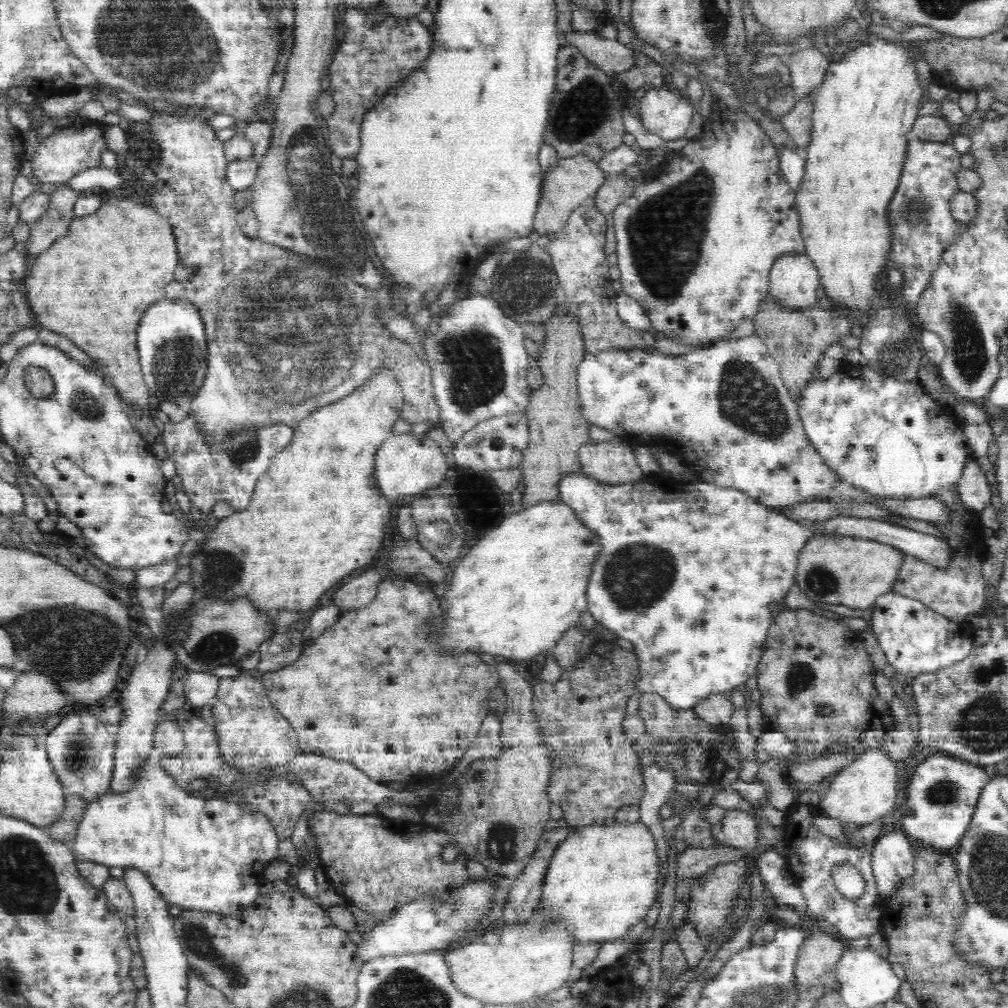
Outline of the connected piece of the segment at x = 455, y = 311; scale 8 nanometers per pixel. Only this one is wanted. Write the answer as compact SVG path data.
M468 296L450 306L444 318L439 318L438 330L433 326L436 334L428 334L424 338L424 356L432 374L432 394L436 397L436 404L440 407L438 422L444 434L454 444L463 438L464 433L474 428L483 420L493 416L511 415L526 410L530 402L532 387L527 382L528 368L532 364L531 358L524 347L524 329L511 317L504 314L500 305L492 297Z

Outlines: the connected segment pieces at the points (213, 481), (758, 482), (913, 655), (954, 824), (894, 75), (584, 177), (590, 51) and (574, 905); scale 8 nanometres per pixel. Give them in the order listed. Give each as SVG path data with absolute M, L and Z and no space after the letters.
M188 413L180 422L166 423L159 440L166 447L167 458L174 463L177 475L182 478L181 489L190 498L197 514L206 514L211 513L214 504L220 500L228 502L236 510L244 510L258 479L268 470L271 458L280 452L280 448L288 446L293 435L294 428L276 422L270 426L266 424L232 432L222 442L205 442L203 434L197 431L197 422Z
M756 334L740 339L721 341L708 348L697 349L696 351L683 355L648 353L645 349L637 349L637 347L632 349L605 349L604 352L588 354L582 359L582 362L577 368L577 387L579 388L579 402L582 404L583 417L588 424L611 430L616 436L623 436L639 444L662 446L666 452L670 452L670 454L674 454L674 456L679 456L682 462L688 468L691 468L700 480L722 488L737 488L768 507L786 507L787 509L788 507L795 506L795 504L806 503L810 499L828 499L828 502L836 504L878 503L878 505L888 509L888 511L892 511L896 515L925 520L926 522L932 522L932 520L948 520L948 516L952 516L952 511L948 511L948 507L944 507L944 503L940 502L940 499L936 499L936 497L910 498L910 500L890 498L890 500L884 500L882 496L872 496L866 489L854 488L851 484L847 484L847 481L840 480L839 477L835 475L834 469L828 468L826 461L820 456L818 448L815 448L815 445L807 439L801 416L799 415L799 407L783 383L779 364L771 357L767 345L764 344L764 341Z
M891 591L878 596L875 604L870 618L871 630L874 630L873 634L877 637L890 666L902 682L911 681L918 674L928 674L952 666L964 660L974 649L972 638L962 634L960 622L950 622L911 597Z
M942 753L930 754L916 767L910 778L907 798L900 814L902 830L914 844L928 845L928 848L943 848L944 852L954 851L969 827L984 784L988 784L991 778L986 775L984 767Z
M876 38L870 44L864 44L850 50L845 57L839 61L829 64L827 73L815 93L814 114L812 116L812 137L807 146L808 156L806 156L805 174L802 182L796 191L796 206L799 210L799 219L801 224L801 236L806 247L806 254L811 261L818 266L819 278L822 280L822 286L826 288L826 295L830 296L836 304L846 306L846 310L858 308L864 310L870 304L870 298L876 294L876 278L884 272L886 262L888 262L888 254L890 252L890 240L892 240L892 225L887 219L887 206L891 198L895 195L906 161L908 142L910 140L907 135L914 127L915 121L919 118L918 111L923 107L920 104L924 90L920 86L918 72L916 71L916 54L908 48L902 47L897 42L888 39Z
M578 154L574 157L560 158L556 166L544 174L544 182L541 188L540 202L534 216L533 229L540 235L556 233L565 227L570 215L580 204L596 196L600 186L609 178L599 168L599 164L593 162L585 155Z
M570 31L565 34L568 44L578 48L591 65L608 73L624 72L634 65L634 51L614 40L604 40L595 32L578 33Z
M614 822L614 826L596 823L588 824L570 832L566 837L567 839L556 848L551 863L548 865L547 875L544 879L543 890L539 900L539 908L543 908L551 920L560 920L563 924L570 926L570 933L575 937L576 943L605 942L620 939L632 926L644 919L648 908L650 908L652 902L656 900L656 888L658 888L658 882L660 882L660 872L662 872L662 868L660 868L658 854L654 852L654 838L650 836L650 831L646 830L646 826L641 822L634 822L634 824Z

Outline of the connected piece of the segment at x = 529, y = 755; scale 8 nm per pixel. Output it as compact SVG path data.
M506 662L502 668L496 668L496 670L500 672L499 675L500 680L503 680L503 688L508 688L508 706L510 706L510 710L504 714L504 718L501 720L501 731L499 732L499 737L502 750L497 757L476 759L467 766L467 771L464 772L464 774L461 774L461 778L458 778L458 782L456 782L456 784L460 784L459 791L462 792L462 798L459 800L459 807L456 808L454 814L452 814L450 818L444 820L444 822L440 824L439 830L450 832L451 836L454 837L456 844L459 844L460 849L464 850L464 853L468 854L468 857L470 857L474 862L480 862L480 864L484 864L484 866L486 866L486 868L492 873L513 879L519 875L524 870L524 868L526 868L526 864L528 864L528 861L537 850L540 838L545 832L546 822L551 819L549 815L551 802L548 798L547 790L549 776L552 774L552 758L549 758L548 747L544 747L544 743L541 742L540 727L537 726L537 717L536 714L533 713L534 693L532 686L530 686L530 684L524 680L524 675L515 664Z

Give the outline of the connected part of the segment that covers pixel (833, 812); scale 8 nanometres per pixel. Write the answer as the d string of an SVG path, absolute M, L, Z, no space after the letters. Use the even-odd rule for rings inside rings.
M873 748L864 751L852 764L836 770L836 778L830 784L828 796L819 802L817 810L827 817L837 818L848 826L858 826L874 822L876 818L892 813L896 796L898 796L898 778L903 772L901 766L890 759L886 751Z

